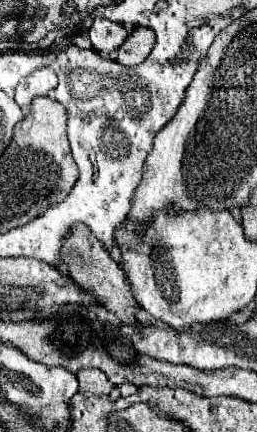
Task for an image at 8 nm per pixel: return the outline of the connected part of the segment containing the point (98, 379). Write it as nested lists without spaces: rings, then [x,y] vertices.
[[[78,370],[78,391],[82,394],[110,394],[112,382],[102,374],[102,370]]]

